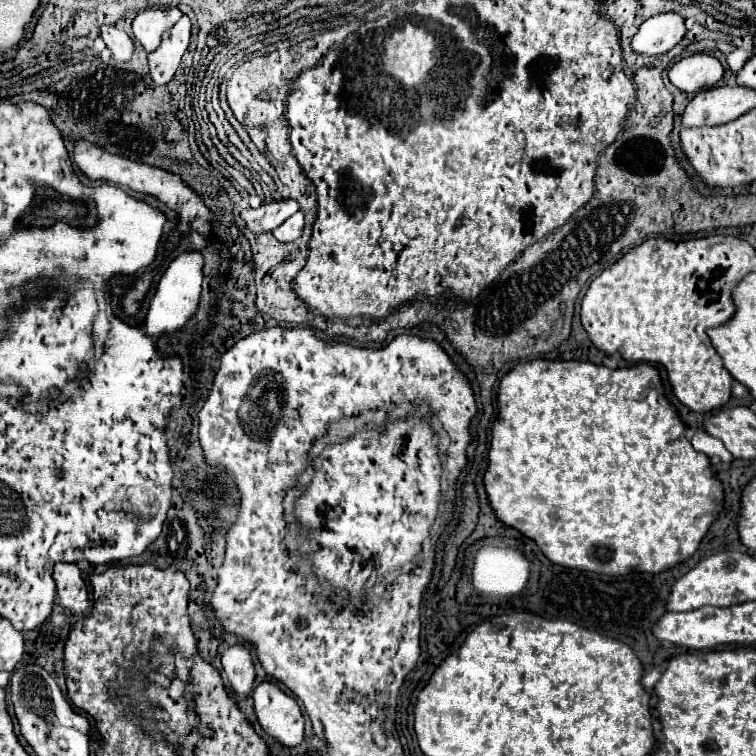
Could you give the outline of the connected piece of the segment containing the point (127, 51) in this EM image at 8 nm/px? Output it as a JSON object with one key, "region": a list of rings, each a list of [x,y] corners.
{"region":[[[102,25],[100,37],[104,39],[106,47],[112,51],[112,57],[116,61],[128,61],[128,57],[132,57],[134,43],[124,29],[120,29],[116,25]]]}

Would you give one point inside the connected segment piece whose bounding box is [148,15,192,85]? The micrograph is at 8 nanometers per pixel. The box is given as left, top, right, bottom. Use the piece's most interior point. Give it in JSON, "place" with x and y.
{"place":[163,62]}

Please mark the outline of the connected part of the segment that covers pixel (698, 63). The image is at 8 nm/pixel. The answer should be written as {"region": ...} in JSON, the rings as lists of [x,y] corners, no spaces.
{"region":[[[694,53],[674,63],[668,71],[668,77],[680,91],[696,93],[700,89],[714,87],[722,79],[722,73],[724,69],[716,57],[708,53]]]}

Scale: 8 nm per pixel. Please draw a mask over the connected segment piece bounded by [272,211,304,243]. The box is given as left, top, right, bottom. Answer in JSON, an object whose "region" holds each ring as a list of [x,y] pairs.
{"region":[[[296,211],[292,217],[288,217],[280,227],[276,227],[272,231],[272,235],[282,241],[282,243],[288,243],[288,241],[294,241],[296,237],[300,237],[302,233],[302,227],[304,227],[304,215],[302,211]]]}

